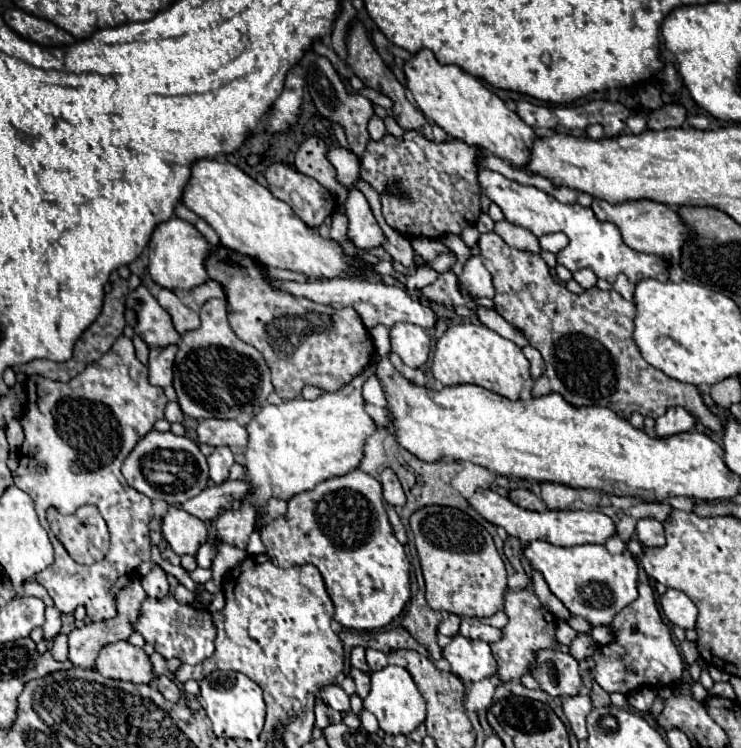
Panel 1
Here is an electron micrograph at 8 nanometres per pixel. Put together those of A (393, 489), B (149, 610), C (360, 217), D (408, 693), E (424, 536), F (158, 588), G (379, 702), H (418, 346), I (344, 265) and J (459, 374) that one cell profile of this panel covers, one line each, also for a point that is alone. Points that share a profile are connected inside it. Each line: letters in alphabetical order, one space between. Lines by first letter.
A
B
C
D G
E
F
H
I
J

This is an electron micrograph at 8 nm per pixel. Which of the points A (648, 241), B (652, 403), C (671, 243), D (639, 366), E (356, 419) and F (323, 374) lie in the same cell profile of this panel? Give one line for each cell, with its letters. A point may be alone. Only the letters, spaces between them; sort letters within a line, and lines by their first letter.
A C
B D
E
F

